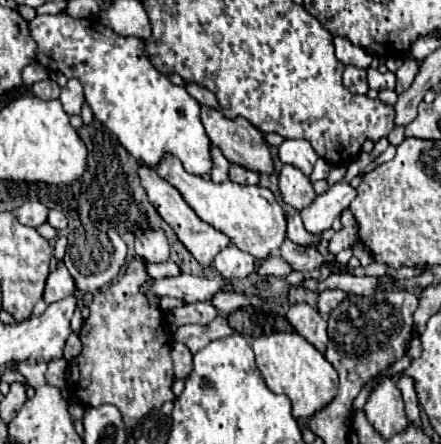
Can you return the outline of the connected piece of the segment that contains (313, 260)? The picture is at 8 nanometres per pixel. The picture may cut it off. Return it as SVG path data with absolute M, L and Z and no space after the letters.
M286 239L286 241L282 243L280 255L282 255L282 259L286 259L296 271L306 271L306 273L310 273L310 271L318 269L320 265L326 265L326 267L328 267L332 273L336 273L336 275L344 273L336 261L330 261L330 259L326 259L324 255L320 255L316 247L296 245L296 243L292 243L290 239Z

